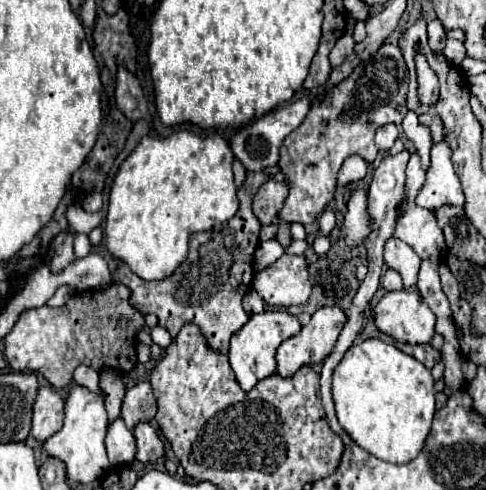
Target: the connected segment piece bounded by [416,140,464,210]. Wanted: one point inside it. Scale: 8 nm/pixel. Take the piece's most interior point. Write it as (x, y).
(442, 186)

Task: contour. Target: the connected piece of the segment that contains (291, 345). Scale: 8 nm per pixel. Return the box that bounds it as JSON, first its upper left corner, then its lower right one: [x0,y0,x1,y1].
[276,306,346,376]

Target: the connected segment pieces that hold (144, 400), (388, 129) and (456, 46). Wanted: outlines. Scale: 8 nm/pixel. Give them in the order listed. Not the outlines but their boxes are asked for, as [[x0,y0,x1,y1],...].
[[122,380,156,430],[376,124,398,150],[444,38,466,66]]

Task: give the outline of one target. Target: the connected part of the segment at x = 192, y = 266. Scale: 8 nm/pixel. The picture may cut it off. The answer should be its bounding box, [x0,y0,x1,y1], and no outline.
[112,172,270,352]

